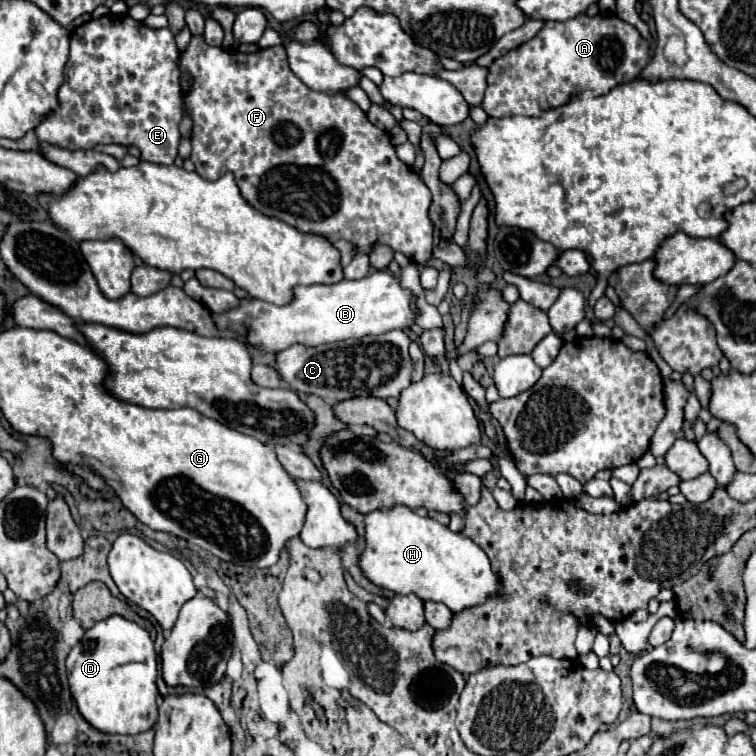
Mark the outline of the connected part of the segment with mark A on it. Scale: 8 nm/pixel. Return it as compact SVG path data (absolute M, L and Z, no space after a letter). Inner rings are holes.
M576 16L566 22L546 22L542 32L536 34L530 42L510 50L506 56L500 56L492 62L488 70L488 88L482 102L482 108L492 118L510 118L510 116L540 116L546 110L558 108L570 102L574 96L586 92L590 96L608 94L612 88L624 82L632 82L644 68L644 40L638 30L620 20L618 16Z

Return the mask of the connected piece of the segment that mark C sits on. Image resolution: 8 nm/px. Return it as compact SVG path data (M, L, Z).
M392 330L378 336L350 338L350 342L330 342L322 346L290 346L276 356L278 374L298 394L316 394L326 402L342 402L358 396L398 398L412 384L412 358L408 354L410 338L402 330Z

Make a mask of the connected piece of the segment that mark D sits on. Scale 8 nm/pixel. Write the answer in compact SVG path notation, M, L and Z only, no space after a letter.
M122 616L96 622L66 658L70 692L80 714L96 730L108 734L140 734L156 724L156 666L154 642L146 628Z

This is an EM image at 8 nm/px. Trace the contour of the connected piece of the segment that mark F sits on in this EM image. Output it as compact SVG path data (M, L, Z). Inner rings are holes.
M192 36L190 44L186 50L180 52L178 58L178 66L180 72L190 74L192 82L190 88L184 92L184 114L192 118L192 156L190 160L196 166L196 172L206 178L206 180L214 180L216 176L222 176L226 172L232 172L236 178L236 184L240 186L242 196L262 214L266 216L274 216L280 218L282 222L298 228L300 232L312 232L312 234L324 234L330 240L350 240L356 244L358 252L370 252L374 244L382 242L388 244L394 252L402 252L406 254L412 262L424 264L426 260L430 260L430 252L432 252L432 230L434 224L430 222L430 206L432 206L432 198L430 198L430 188L422 182L422 178L408 166L404 164L398 156L396 156L396 148L390 144L390 136L388 132L376 128L372 122L368 122L366 114L360 110L358 104L354 104L348 96L344 94L324 94L324 92L314 92L310 90L288 66L286 62L286 50L284 46L272 46L272 48L264 48L258 50L254 54L242 54L242 52L230 52L218 46L208 46L204 42L202 36Z

